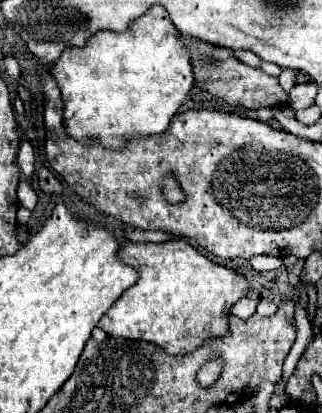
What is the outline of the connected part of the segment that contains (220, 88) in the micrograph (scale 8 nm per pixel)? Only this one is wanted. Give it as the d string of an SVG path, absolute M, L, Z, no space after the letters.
M183 36L183 46L189 52L189 60L193 66L193 76L195 84L207 92L211 92L217 98L223 98L231 106L241 106L241 108L263 108L263 106L281 106L287 102L287 92L279 86L279 80L265 74L261 68L251 68L243 62L239 62L233 54L233 50L215 46L203 40L195 40L191 36Z

